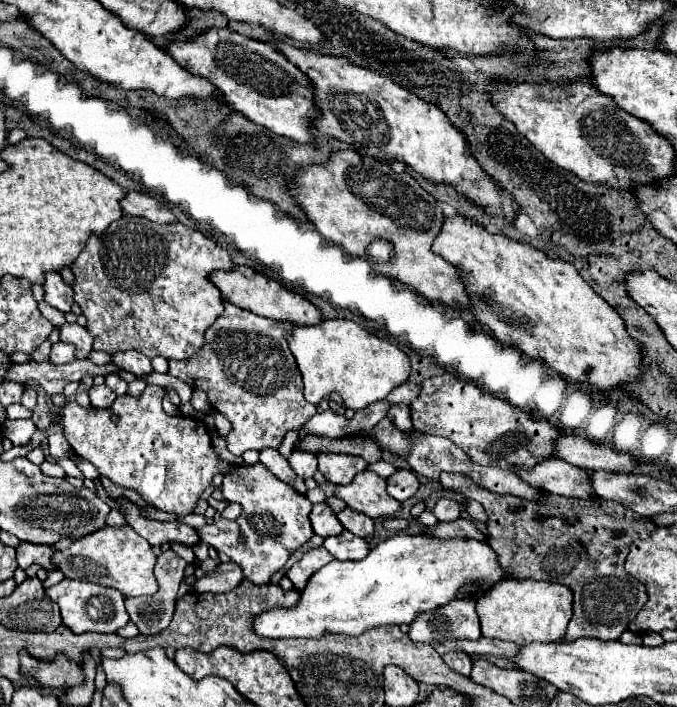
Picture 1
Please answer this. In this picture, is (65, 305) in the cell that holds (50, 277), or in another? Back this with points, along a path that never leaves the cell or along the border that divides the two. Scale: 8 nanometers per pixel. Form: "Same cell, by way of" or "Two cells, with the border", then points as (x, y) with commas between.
Same cell, by way of (56, 300)

